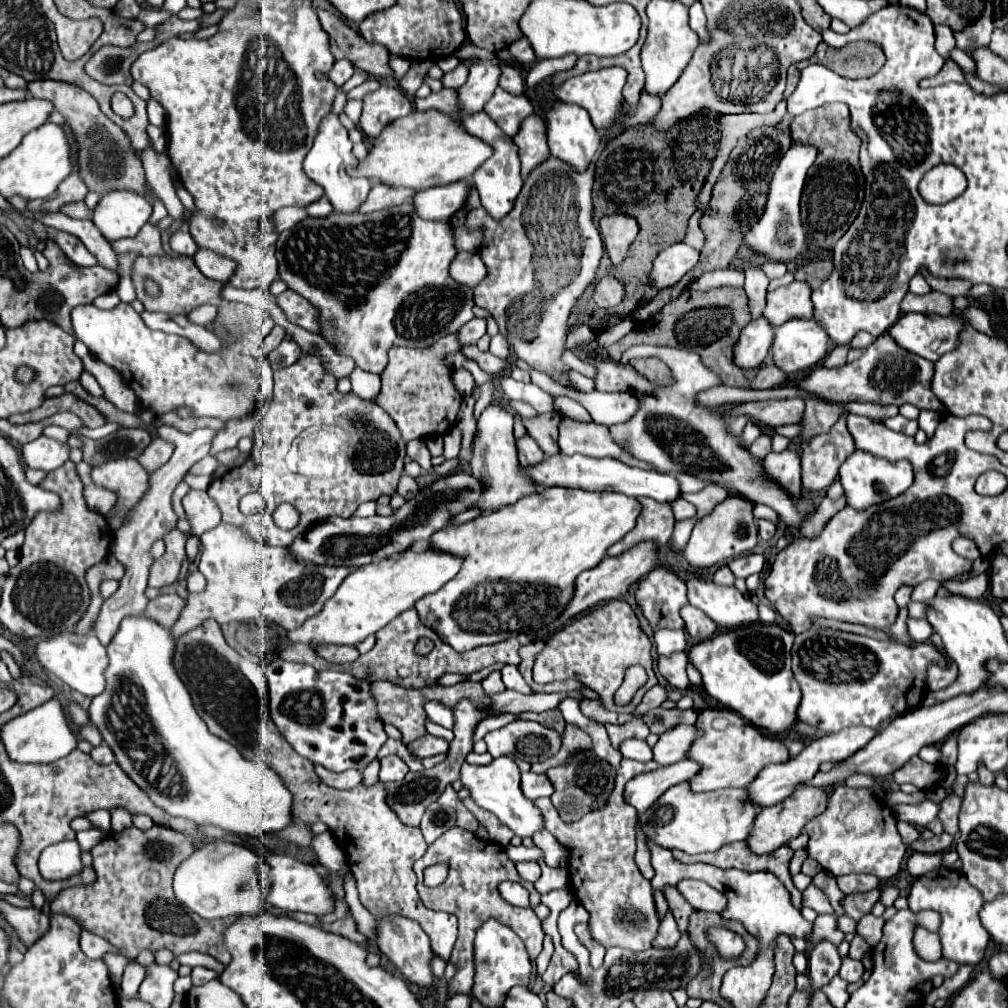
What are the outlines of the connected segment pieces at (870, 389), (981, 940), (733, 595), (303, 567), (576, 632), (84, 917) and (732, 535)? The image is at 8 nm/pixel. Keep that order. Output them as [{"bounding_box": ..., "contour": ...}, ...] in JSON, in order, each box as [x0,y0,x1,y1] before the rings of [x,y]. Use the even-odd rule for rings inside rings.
[{"bounding_box":[800,335,944,413],"contour":[[[880,335],[870,347],[864,349],[864,355],[852,363],[846,363],[838,369],[826,369],[816,367],[802,383],[800,387],[812,393],[818,393],[830,401],[848,403],[878,403],[878,405],[904,405],[910,403],[918,409],[930,409],[940,413],[944,409],[942,401],[932,395],[932,375],[934,375],[934,363],[922,359],[920,355],[914,355],[902,347],[898,347],[890,335]]]},{"bounding_box":[908,867,990,965],"contour":[[[938,867],[922,877],[918,877],[912,883],[910,895],[908,895],[908,907],[918,913],[924,909],[932,909],[940,913],[940,943],[942,943],[942,955],[946,959],[952,959],[960,965],[978,965],[984,957],[984,951],[988,947],[990,935],[982,927],[980,921],[980,909],[984,905],[982,893],[976,891],[966,879],[964,873],[948,869],[948,867]]]},{"bounding_box":[686,577,760,631],"contour":[[[692,577],[686,585],[690,605],[702,609],[720,631],[734,631],[736,627],[760,621],[756,603],[744,597],[736,587],[716,585],[702,577]]]},{"bounding_box":[170,523,350,637],"contour":[[[228,523],[206,531],[202,537],[202,553],[198,569],[206,577],[206,589],[188,593],[186,609],[170,633],[180,637],[198,627],[202,619],[216,619],[222,623],[242,623],[266,619],[284,629],[300,627],[308,617],[316,615],[324,601],[336,593],[340,583],[350,573],[348,567],[328,567],[296,561],[286,547],[266,547],[246,537],[244,531]]]},{"bounding_box":[534,601,656,713],"contour":[[[610,601],[598,609],[592,609],[590,613],[574,619],[570,625],[558,629],[546,639],[546,647],[538,653],[534,663],[534,681],[536,683],[550,683],[550,681],[562,681],[562,679],[576,679],[582,681],[586,687],[594,689],[600,695],[600,701],[610,711],[622,711],[630,713],[642,695],[648,691],[648,687],[656,685],[656,675],[652,669],[652,657],[650,657],[650,639],[640,629],[638,617],[632,611],[632,607],[626,601]],[[630,665],[642,665],[648,673],[648,681],[634,693],[632,701],[628,705],[616,705],[614,693],[624,681],[624,671]]]},{"bounding_box":[50,825,234,965],"contour":[[[154,825],[148,831],[130,827],[122,833],[112,833],[92,849],[96,883],[62,891],[54,903],[50,903],[50,909],[52,913],[72,917],[82,929],[100,935],[128,959],[136,959],[142,949],[170,949],[174,955],[190,951],[206,953],[222,965],[228,965],[232,957],[226,947],[222,947],[222,935],[234,923],[234,917],[216,921],[202,919],[178,903],[172,891],[176,867],[192,855],[194,849],[196,845],[188,835],[162,825]]]},{"bounding_box":[684,497,758,569],"contour":[[[730,497],[724,503],[718,503],[706,517],[702,517],[692,531],[692,537],[684,549],[684,559],[694,569],[706,569],[728,559],[740,557],[742,553],[750,553],[758,543],[758,527],[752,515],[752,505],[748,501],[740,501]]]}]

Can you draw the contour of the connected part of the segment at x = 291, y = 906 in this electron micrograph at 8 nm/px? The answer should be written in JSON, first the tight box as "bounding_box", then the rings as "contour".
{"bounding_box":[264,853,334,915],"contour":[[[276,853],[264,859],[266,867],[270,867],[270,871],[266,871],[266,875],[270,875],[270,891],[266,893],[264,899],[266,905],[280,911],[304,911],[312,915],[326,915],[334,911],[334,901],[330,899],[330,891],[312,865],[304,865],[290,855],[276,855]]]}

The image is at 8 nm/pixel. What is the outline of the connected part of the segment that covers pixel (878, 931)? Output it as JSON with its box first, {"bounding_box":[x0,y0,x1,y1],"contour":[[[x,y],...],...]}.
{"bounding_box":[858,913,884,947],"contour":[[[868,913],[858,923],[858,935],[862,935],[870,947],[876,947],[882,937],[882,927],[884,927],[884,917],[874,917],[872,913]]]}

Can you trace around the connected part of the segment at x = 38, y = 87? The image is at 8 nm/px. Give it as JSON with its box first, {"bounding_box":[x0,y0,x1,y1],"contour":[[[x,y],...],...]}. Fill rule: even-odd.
{"bounding_box":[28,79,150,197],"contour":[[[40,79],[28,83],[28,91],[36,99],[46,99],[54,103],[54,109],[64,115],[66,125],[72,129],[74,141],[78,145],[78,163],[76,169],[86,183],[88,191],[94,193],[110,193],[110,191],[134,191],[138,195],[150,197],[150,191],[146,187],[142,161],[132,149],[130,139],[126,139],[126,131],[122,131],[114,121],[110,121],[98,107],[96,99],[86,93],[84,89],[64,83],[64,81],[52,81],[52,79]]]}

